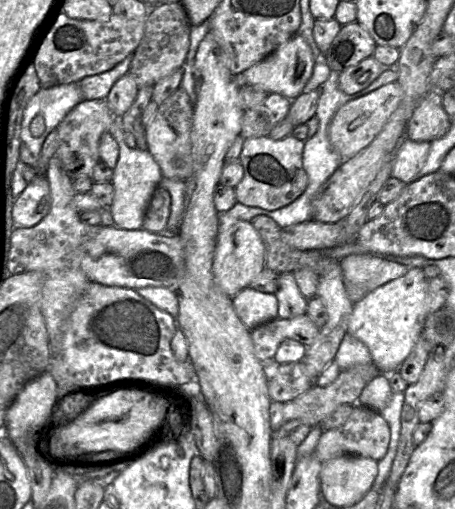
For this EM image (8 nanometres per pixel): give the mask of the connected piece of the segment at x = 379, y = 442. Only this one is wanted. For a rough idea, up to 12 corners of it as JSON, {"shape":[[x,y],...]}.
{"shape":[[354,405],[345,423],[324,431],[314,455],[379,461],[390,428],[376,411]]}

